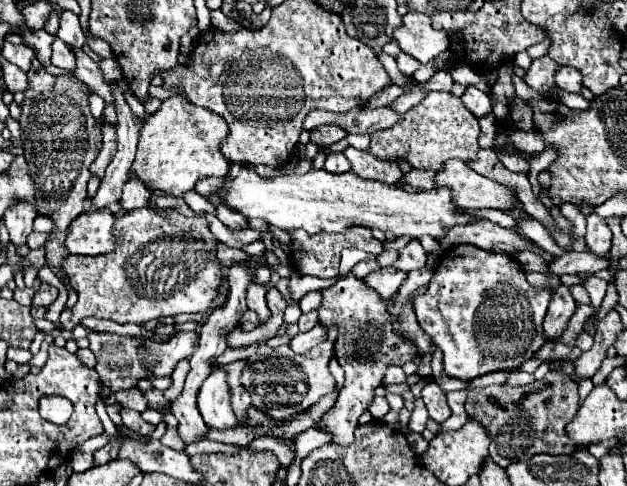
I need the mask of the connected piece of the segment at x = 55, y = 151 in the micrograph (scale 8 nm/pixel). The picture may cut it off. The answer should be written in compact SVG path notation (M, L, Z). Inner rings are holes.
M58 75L52 91L44 91L44 95L36 95L34 99L24 99L20 105L20 141L34 181L38 215L54 221L54 229L44 243L46 261L58 277L64 275L60 263L66 257L66 227L70 225L70 219L76 219L82 213L82 201L86 199L86 185L90 179L88 167L102 149L102 123L90 113L88 95L90 89L74 75Z

